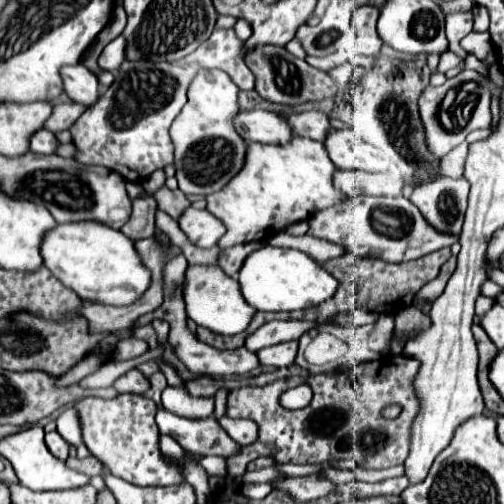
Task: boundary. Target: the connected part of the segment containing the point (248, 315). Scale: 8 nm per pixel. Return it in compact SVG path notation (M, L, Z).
M188 265L184 273L184 303L188 317L214 333L220 335L236 335L244 331L252 319L256 309L248 307L244 301L238 281L228 277L218 265Z

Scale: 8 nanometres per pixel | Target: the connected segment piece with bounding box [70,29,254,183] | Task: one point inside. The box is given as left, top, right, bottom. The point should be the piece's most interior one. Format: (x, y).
(126, 131)

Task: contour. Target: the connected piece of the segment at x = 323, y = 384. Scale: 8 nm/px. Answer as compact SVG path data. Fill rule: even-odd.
M384 355L376 361L364 363L356 369L346 369L340 373L324 373L324 375L308 375L308 377L286 377L264 387L236 387L228 395L226 415L228 417L244 417L258 423L258 441L252 445L241 447L238 454L226 459L228 483L242 483L242 475L246 473L247 465L256 457L270 455L278 459L276 463L326 463L332 459L354 459L358 467L364 469L384 469L392 465L402 465L408 455L408 429L412 425L412 417L416 417L418 401L412 393L412 377L418 373L420 363L408 355ZM308 383L314 391L314 397L308 407L288 411L278 403L278 397L296 385ZM390 403L398 403L402 413L398 419L388 421L382 417L382 409Z

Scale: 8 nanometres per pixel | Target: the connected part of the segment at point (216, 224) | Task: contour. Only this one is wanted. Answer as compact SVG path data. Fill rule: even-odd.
M188 207L180 215L178 225L186 233L186 237L198 247L214 247L218 237L224 235L224 225L220 219L212 217L212 213L208 211L200 211L194 207Z

